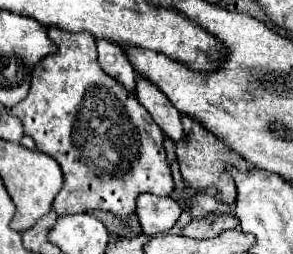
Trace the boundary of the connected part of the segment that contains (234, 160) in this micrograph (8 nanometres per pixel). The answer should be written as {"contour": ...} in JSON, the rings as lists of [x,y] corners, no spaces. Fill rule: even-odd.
{"contour":[[[182,116],[182,126],[184,126],[184,140],[180,140],[176,144],[176,154],[178,154],[178,164],[180,164],[180,172],[184,182],[194,188],[196,192],[204,192],[210,186],[216,186],[216,198],[228,206],[236,204],[236,186],[232,176],[228,174],[228,166],[238,168],[240,172],[248,172],[248,164],[242,156],[238,156],[236,152],[232,152],[226,144],[222,144],[212,132],[204,130],[204,126],[200,126],[198,122],[194,122],[188,116]]]}

